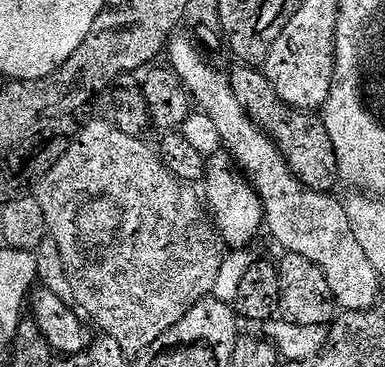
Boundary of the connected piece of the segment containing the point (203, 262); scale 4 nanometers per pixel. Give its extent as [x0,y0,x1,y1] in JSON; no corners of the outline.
[41,123,226,350]

